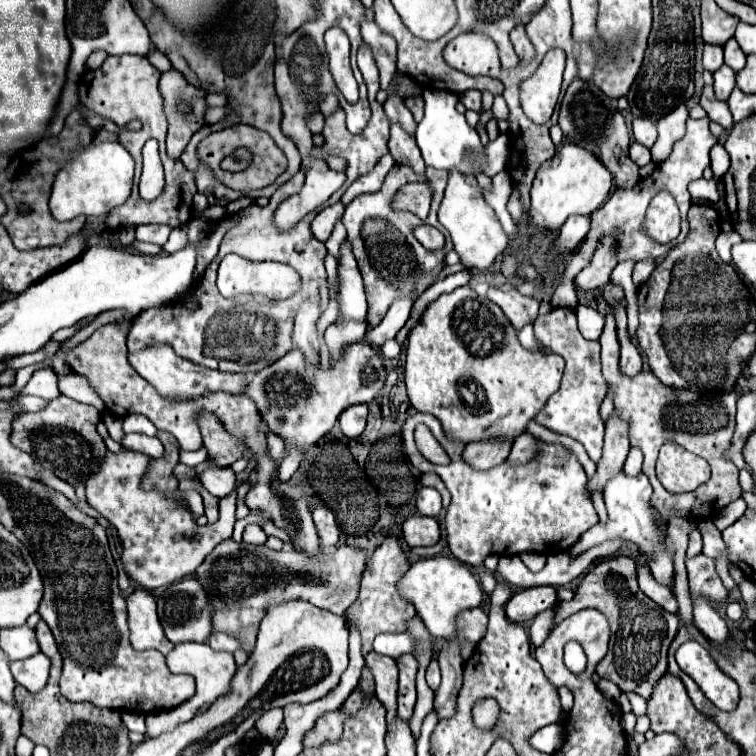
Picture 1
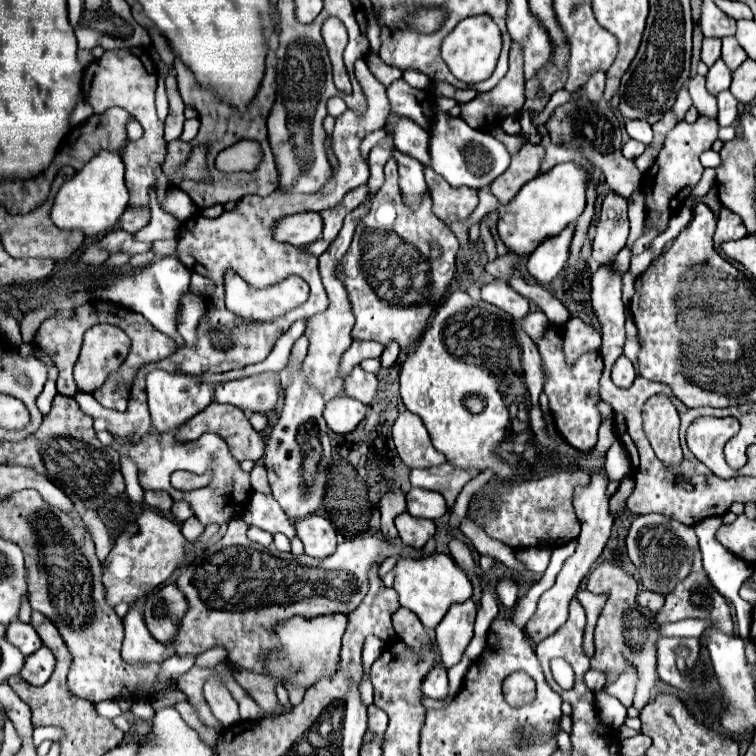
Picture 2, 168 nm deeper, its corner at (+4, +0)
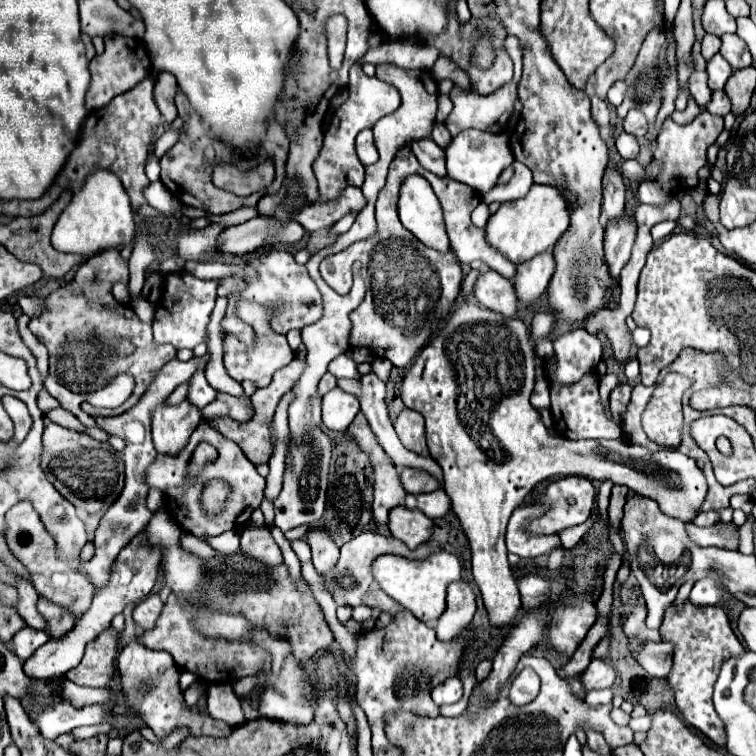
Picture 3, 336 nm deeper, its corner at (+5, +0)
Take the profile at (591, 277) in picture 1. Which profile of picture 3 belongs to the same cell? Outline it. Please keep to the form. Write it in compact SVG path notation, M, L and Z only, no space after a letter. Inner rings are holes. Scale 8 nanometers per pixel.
M607 168L603 174L603 212L601 220L607 222L609 218L619 218L625 208L625 192L627 186L623 176L617 168Z

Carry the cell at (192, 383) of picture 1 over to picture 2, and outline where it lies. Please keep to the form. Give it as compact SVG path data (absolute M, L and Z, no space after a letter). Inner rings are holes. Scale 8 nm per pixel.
M152 370L146 374L146 394L152 424L158 432L172 432L194 414L204 410L214 400L214 382L202 382L200 376L190 376L182 372L166 372L166 370Z

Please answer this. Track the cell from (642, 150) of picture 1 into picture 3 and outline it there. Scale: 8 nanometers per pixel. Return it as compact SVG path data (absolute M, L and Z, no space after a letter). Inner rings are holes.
M623 132L619 138L617 138L617 152L621 154L623 160L629 160L629 158L637 158L639 154L639 140L627 132Z

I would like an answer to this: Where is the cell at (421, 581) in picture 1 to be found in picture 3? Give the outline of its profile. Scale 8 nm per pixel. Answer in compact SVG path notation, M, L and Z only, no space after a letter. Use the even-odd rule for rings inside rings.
M433 552L425 560L409 560L403 556L383 554L375 558L371 564L373 580L381 586L381 590L391 596L397 604L411 610L415 618L421 622L437 620L445 610L445 588L449 582L461 578L461 564L457 556L449 552Z

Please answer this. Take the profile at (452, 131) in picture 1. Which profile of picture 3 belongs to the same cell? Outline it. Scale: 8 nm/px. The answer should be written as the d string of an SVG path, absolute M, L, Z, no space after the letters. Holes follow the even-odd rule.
M465 130L451 140L447 146L447 176L459 180L481 194L487 194L495 184L501 172L513 162L513 152L509 146L507 134L489 134L483 130Z

